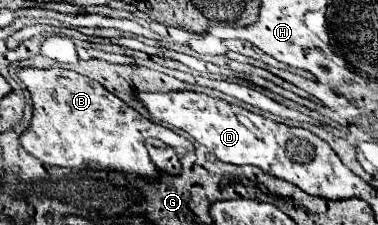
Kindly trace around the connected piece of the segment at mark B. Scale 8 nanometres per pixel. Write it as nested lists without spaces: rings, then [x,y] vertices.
[[[25,67],[17,69],[17,77],[29,89],[33,99],[33,119],[31,125],[19,135],[19,143],[21,147],[27,147],[31,155],[55,155],[59,167],[123,171],[137,173],[141,177],[157,177],[161,171],[151,163],[145,139],[155,137],[175,149],[193,149],[185,137],[163,125],[151,123],[97,81],[75,71],[61,67]]]

